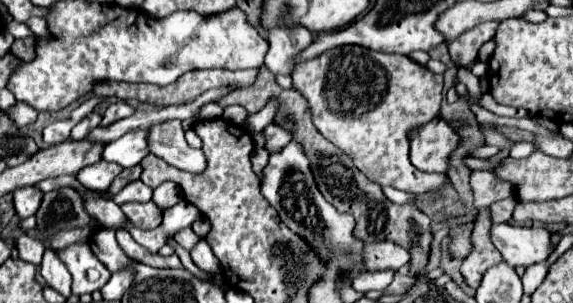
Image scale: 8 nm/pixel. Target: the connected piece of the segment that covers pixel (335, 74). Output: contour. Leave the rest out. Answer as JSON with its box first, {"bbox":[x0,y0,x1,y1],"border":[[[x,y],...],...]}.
{"bbox":[293,45,447,193],"border":[[[343,45],[321,53],[311,61],[301,61],[293,71],[293,85],[309,101],[313,111],[313,123],[319,133],[345,151],[357,169],[361,169],[371,181],[379,185],[391,185],[401,191],[411,193],[439,193],[439,187],[447,183],[443,175],[429,175],[415,169],[409,161],[409,139],[407,131],[419,127],[439,115],[441,93],[443,93],[443,75],[431,73],[427,67],[417,65],[405,55],[379,53],[361,45]]]}

